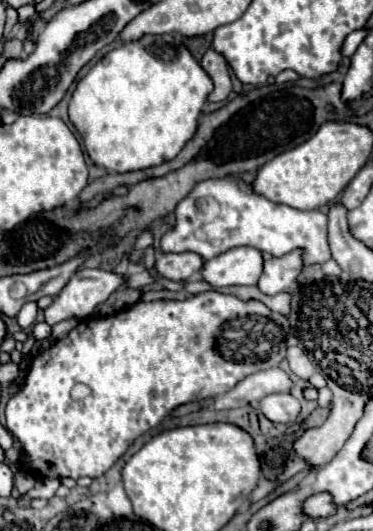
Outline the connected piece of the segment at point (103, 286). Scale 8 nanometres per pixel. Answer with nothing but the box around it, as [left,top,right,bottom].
[45,269,125,325]

